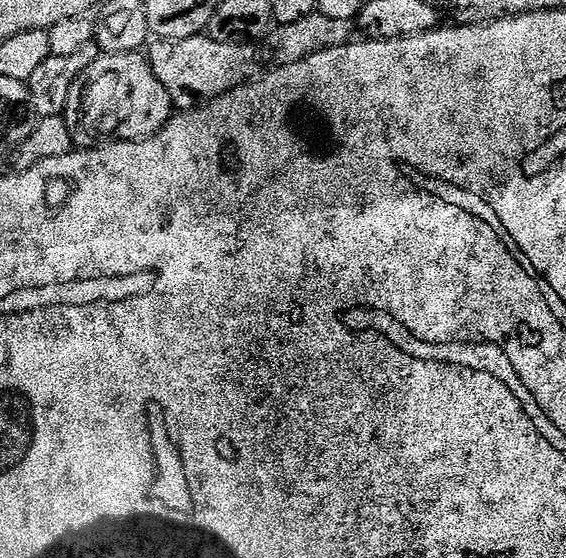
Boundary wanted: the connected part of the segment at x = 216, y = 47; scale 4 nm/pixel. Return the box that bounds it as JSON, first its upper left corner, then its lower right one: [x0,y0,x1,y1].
[147,35,254,111]

